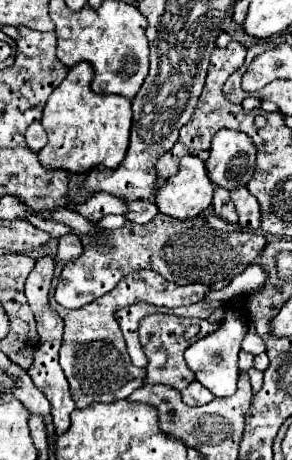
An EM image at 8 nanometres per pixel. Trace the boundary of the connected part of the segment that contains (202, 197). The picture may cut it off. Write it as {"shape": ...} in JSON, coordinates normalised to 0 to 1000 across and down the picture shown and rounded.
{"shape":[[[630,339],[616,348],[603,383],[534,413],[534,448],[555,465],[637,478],[692,465],[719,448],[733,396],[712,387],[699,361],[678,339]]]}

